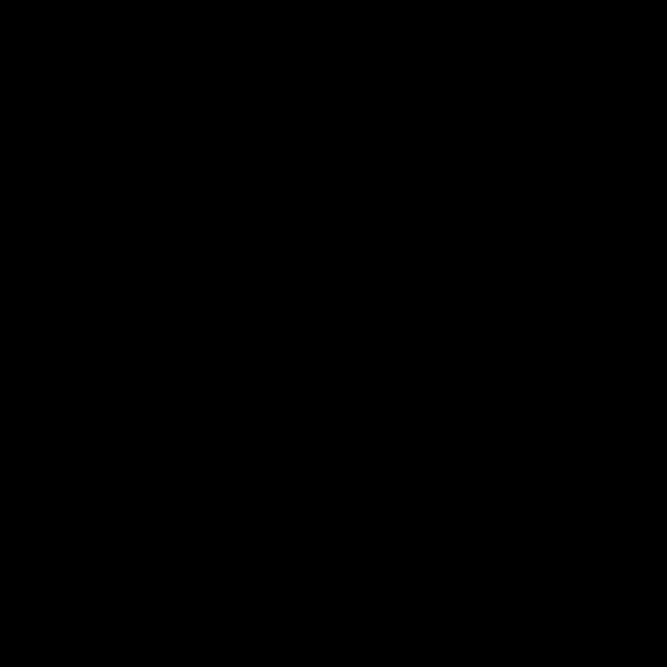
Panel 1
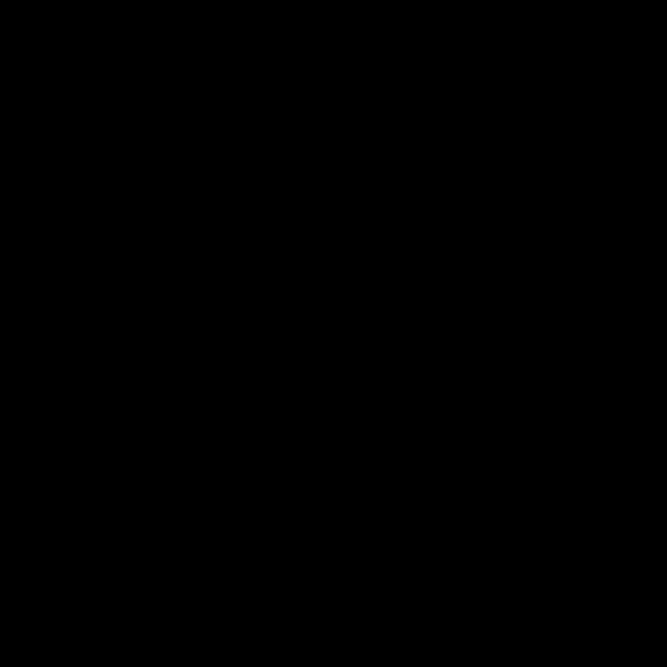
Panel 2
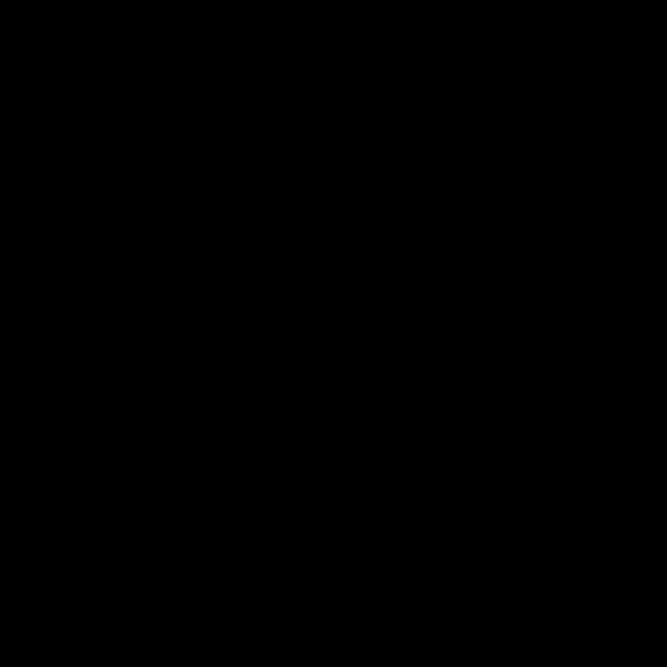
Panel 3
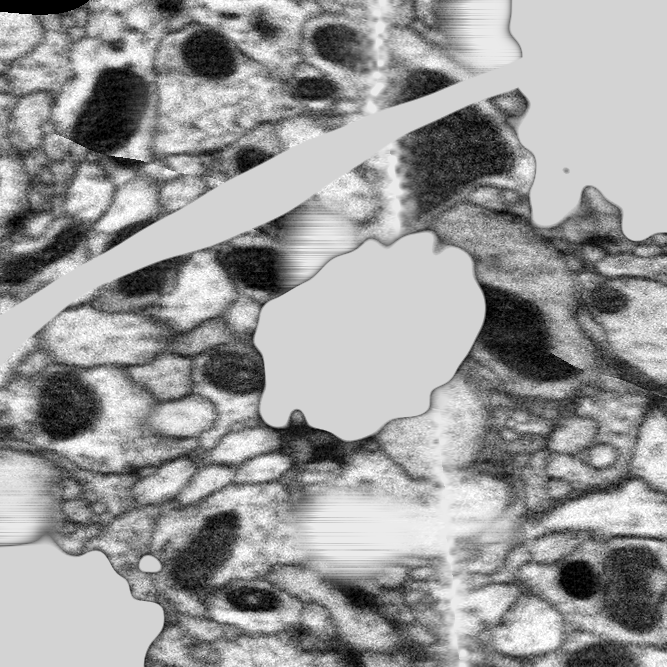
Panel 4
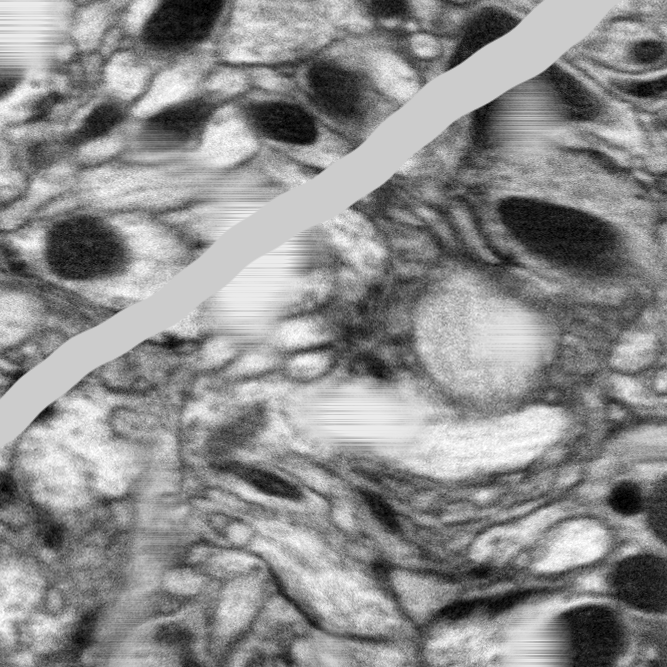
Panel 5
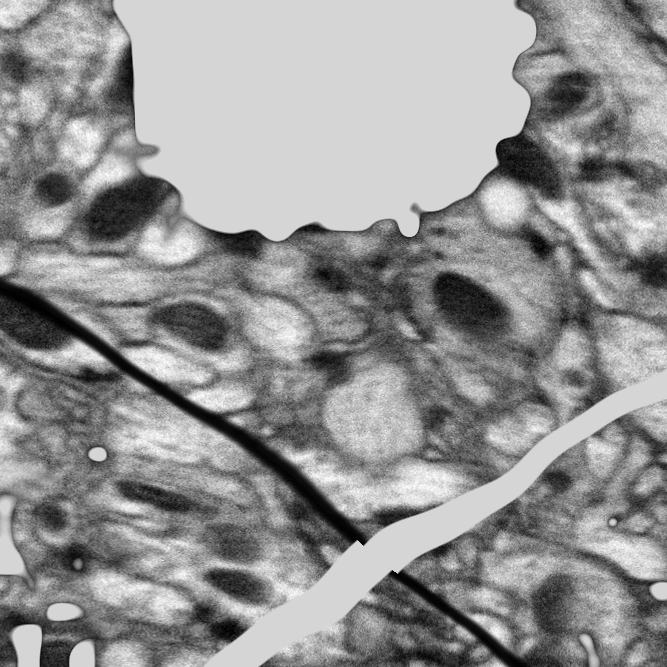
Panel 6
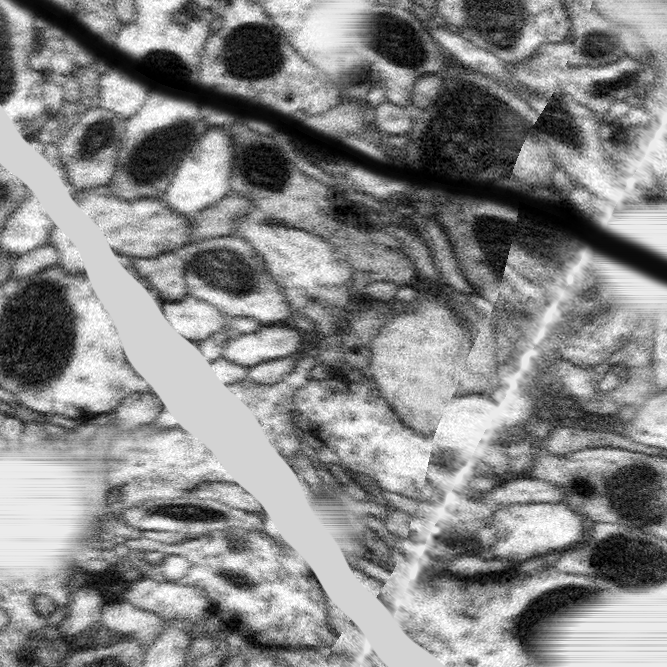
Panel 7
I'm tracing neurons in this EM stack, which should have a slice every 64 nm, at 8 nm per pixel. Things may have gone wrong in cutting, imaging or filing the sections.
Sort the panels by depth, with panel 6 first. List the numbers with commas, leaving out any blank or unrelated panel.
6, 7, 5, 4

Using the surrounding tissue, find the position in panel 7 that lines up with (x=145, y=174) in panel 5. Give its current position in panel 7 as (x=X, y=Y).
(x=121, y=214)

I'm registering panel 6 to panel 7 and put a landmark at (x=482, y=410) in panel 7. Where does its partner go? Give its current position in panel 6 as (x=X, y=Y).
(x=414, y=466)

